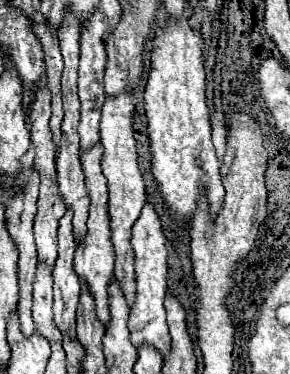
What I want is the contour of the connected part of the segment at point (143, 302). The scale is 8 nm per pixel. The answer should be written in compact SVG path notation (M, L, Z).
M146 204L142 208L140 218L136 220L132 228L132 250L134 250L134 264L136 264L136 302L130 308L130 338L136 348L142 344L152 344L152 348L166 356L170 354L170 334L166 324L166 312L164 312L164 298L166 298L166 236L162 232L162 224L158 214L154 212L152 204Z

